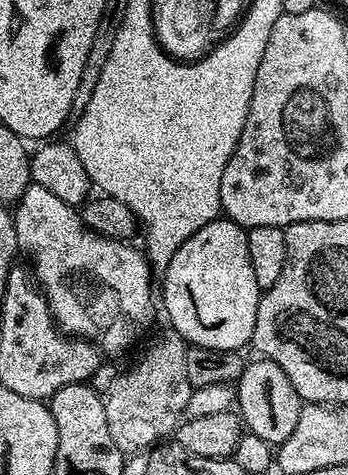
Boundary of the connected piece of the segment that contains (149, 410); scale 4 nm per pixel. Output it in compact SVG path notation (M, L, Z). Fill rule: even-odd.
M166 330L151 344L134 368L119 375L105 395L108 430L123 455L137 455L157 445L181 423L193 392L185 372L187 347L178 332Z

